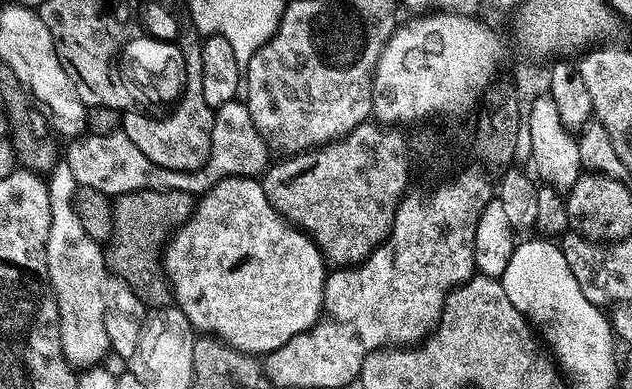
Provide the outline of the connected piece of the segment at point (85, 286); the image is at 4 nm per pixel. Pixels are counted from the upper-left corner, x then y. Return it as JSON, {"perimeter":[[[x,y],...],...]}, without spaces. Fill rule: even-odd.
{"perimeter":[[[61,173],[62,175],[56,175],[49,178],[47,187],[49,189],[49,229],[48,229],[48,240],[45,242],[45,267],[46,267],[46,278],[47,284],[54,295],[54,300],[57,302],[58,311],[58,322],[56,324],[56,330],[60,333],[61,349],[65,355],[65,359],[78,369],[89,369],[93,366],[97,366],[103,362],[103,359],[109,354],[110,348],[108,348],[108,341],[110,345],[110,331],[108,333],[106,325],[104,323],[104,305],[106,309],[106,297],[102,291],[102,279],[107,276],[105,252],[101,247],[101,244],[94,243],[85,233],[84,229],[80,226],[79,218],[77,217],[74,209],[74,193],[76,190],[75,184],[71,182],[69,174]]]}

